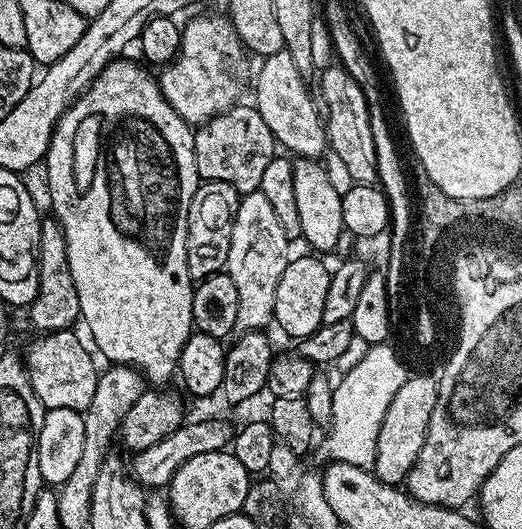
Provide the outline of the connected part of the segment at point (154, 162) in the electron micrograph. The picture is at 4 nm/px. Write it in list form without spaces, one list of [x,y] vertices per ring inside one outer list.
[[[120,58],[118,60],[112,60],[110,64],[105,66],[105,70],[101,70],[99,77],[91,83],[89,87],[83,92],[79,93],[79,96],[75,101],[67,107],[65,114],[57,122],[57,126],[53,130],[51,135],[51,141],[47,147],[47,154],[45,157],[45,165],[47,164],[47,192],[51,195],[51,208],[53,211],[54,219],[58,220],[61,230],[65,234],[65,250],[67,251],[67,257],[69,258],[69,274],[73,274],[73,286],[77,286],[77,302],[79,303],[79,314],[82,323],[87,323],[87,332],[91,335],[90,343],[97,349],[99,347],[98,355],[104,356],[107,362],[111,364],[126,364],[128,368],[135,369],[144,381],[151,386],[163,386],[170,376],[176,375],[179,367],[179,359],[181,358],[181,350],[185,346],[185,342],[191,337],[193,331],[193,294],[195,293],[195,284],[189,274],[189,262],[185,258],[185,238],[187,237],[187,219],[189,218],[189,202],[193,202],[193,194],[199,189],[201,183],[199,175],[197,174],[197,162],[193,158],[193,142],[195,141],[195,133],[192,125],[186,124],[181,118],[181,114],[177,114],[177,110],[173,110],[173,106],[169,101],[163,97],[163,91],[159,89],[159,81],[154,75],[150,76],[146,72],[148,69],[144,67],[142,63],[134,64],[133,61],[127,60],[128,58]]]

